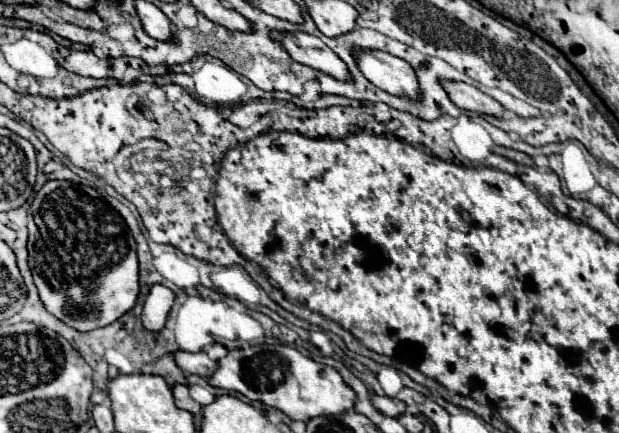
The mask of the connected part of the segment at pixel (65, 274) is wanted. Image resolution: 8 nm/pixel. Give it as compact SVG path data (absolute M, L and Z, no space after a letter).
M47 181L35 195L31 207L29 207L29 267L35 279L35 285L39 289L41 301L45 303L45 309L49 313L53 313L57 319L61 319L65 325L77 329L77 331L91 331L97 327L105 327L113 321L117 321L121 315L125 315L127 311L131 311L135 307L137 301L137 293L139 293L139 263L137 263L137 253L135 253L135 239L129 231L129 227L125 225L123 217L107 203L103 201L103 197L93 189L93 187L85 187L85 185L77 185L71 181Z

